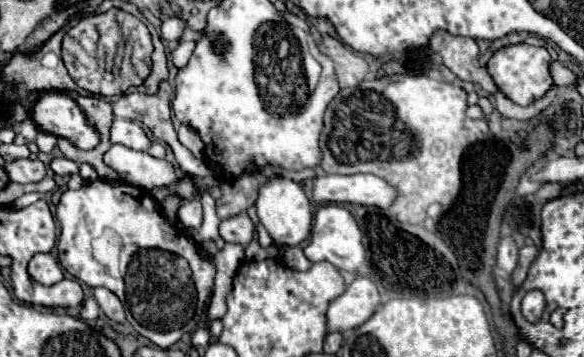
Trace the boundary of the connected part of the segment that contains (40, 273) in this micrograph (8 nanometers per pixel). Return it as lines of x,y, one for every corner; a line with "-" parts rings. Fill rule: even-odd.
35,254
29,262
29,274
43,286
51,286
63,280
63,272
51,254

